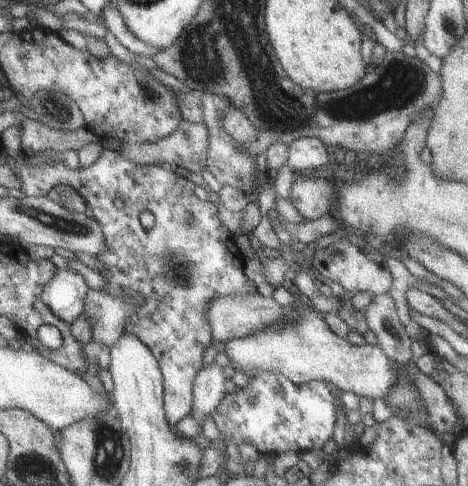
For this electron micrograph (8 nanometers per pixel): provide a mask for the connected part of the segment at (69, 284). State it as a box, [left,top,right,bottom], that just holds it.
[41,268,88,324]

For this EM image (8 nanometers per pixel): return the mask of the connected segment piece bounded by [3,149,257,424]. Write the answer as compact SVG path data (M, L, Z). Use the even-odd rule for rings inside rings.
M105 149L99 158L89 164L86 167L77 167L75 169L67 168L62 162L58 160L51 160L46 162L45 160L37 162L37 164L31 164L28 159L31 156L25 156L23 152L18 151L15 156L6 156L3 158L5 164L19 176L21 180L21 186L19 186L18 193L27 196L29 193L33 193L35 196L45 197L48 190L51 190L56 184L70 186L73 190L79 193L79 196L85 201L87 206L90 206L92 210L92 217L99 223L99 228L101 229L101 234L103 234L103 252L99 252L95 258L102 264L100 271L97 271L99 275L104 278L105 285L101 292L105 291L107 294L115 295L117 293L122 293L123 298L131 298L133 294L139 294L139 298L143 298L143 302L139 302L139 306L135 306L135 310L131 310L131 314L127 316L127 322L125 322L125 328L123 328L123 333L133 334L140 340L151 354L157 360L158 370L161 374L162 388L163 388L163 412L165 414L165 420L169 421L170 424L185 418L189 412L191 412L191 386L193 386L193 377L199 372L201 366L201 360L203 358L203 351L212 343L211 341L211 330L207 326L207 318L205 318L205 310L207 310L207 302L211 302L211 298L217 298L222 296L235 296L236 294L257 294L257 288L255 284L249 280L243 272L243 261L240 256L239 250L235 247L232 241L232 234L227 230L227 227L220 223L217 217L217 204L214 199L209 199L207 201L199 200L193 194L194 184L187 178L175 175L175 173L159 167L159 165L141 165L135 166L131 164L129 160L123 160L119 156L119 152L111 149ZM141 210L147 210L151 212L153 220L153 226L146 230L141 226L137 216Z

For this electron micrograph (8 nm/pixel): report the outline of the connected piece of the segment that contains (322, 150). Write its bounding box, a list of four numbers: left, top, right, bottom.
[284,137,331,174]

